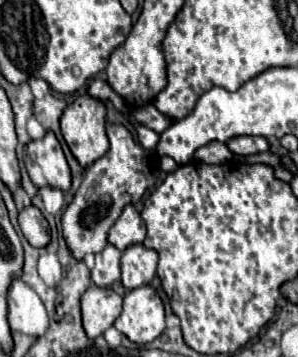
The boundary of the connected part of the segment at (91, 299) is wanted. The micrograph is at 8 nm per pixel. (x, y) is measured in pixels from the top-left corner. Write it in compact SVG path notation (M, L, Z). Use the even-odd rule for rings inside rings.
M91 284L81 298L83 328L91 340L99 338L121 314L123 298L111 288L99 288Z

